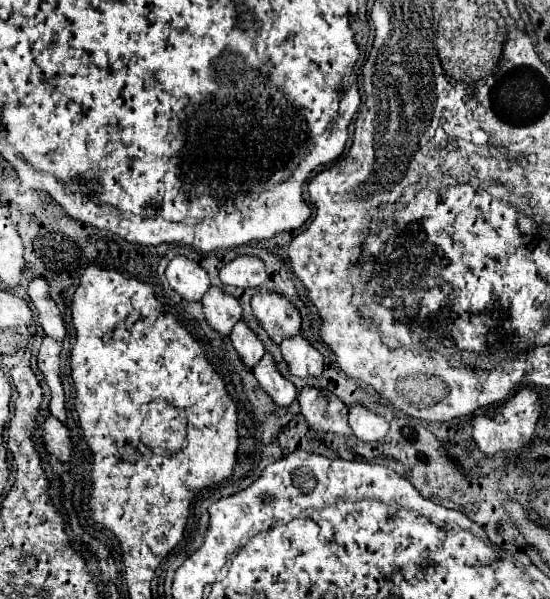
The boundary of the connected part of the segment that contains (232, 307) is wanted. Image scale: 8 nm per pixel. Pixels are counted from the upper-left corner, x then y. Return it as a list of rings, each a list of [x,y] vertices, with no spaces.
[[[211,286],[201,298],[207,322],[221,334],[227,336],[237,320],[241,320],[241,304],[217,286]]]

